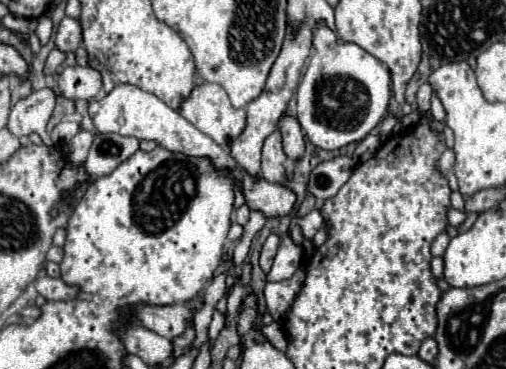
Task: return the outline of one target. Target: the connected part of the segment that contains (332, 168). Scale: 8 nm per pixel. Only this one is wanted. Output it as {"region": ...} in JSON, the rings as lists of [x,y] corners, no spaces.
{"region":[[[336,157],[332,161],[324,161],[312,169],[308,191],[316,199],[330,199],[338,193],[338,189],[348,181],[354,169],[354,161],[350,157]]]}

